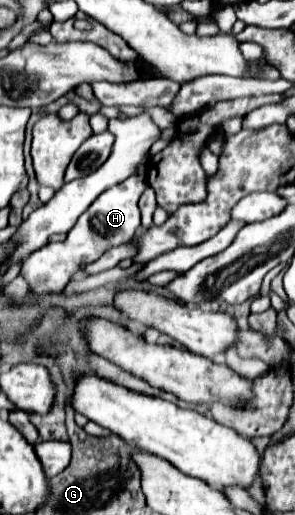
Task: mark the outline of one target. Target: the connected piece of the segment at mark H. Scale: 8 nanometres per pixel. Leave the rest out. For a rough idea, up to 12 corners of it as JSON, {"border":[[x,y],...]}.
{"border":[[145,175],[101,193],[63,243],[31,253],[35,293],[61,291],[141,225]]}

